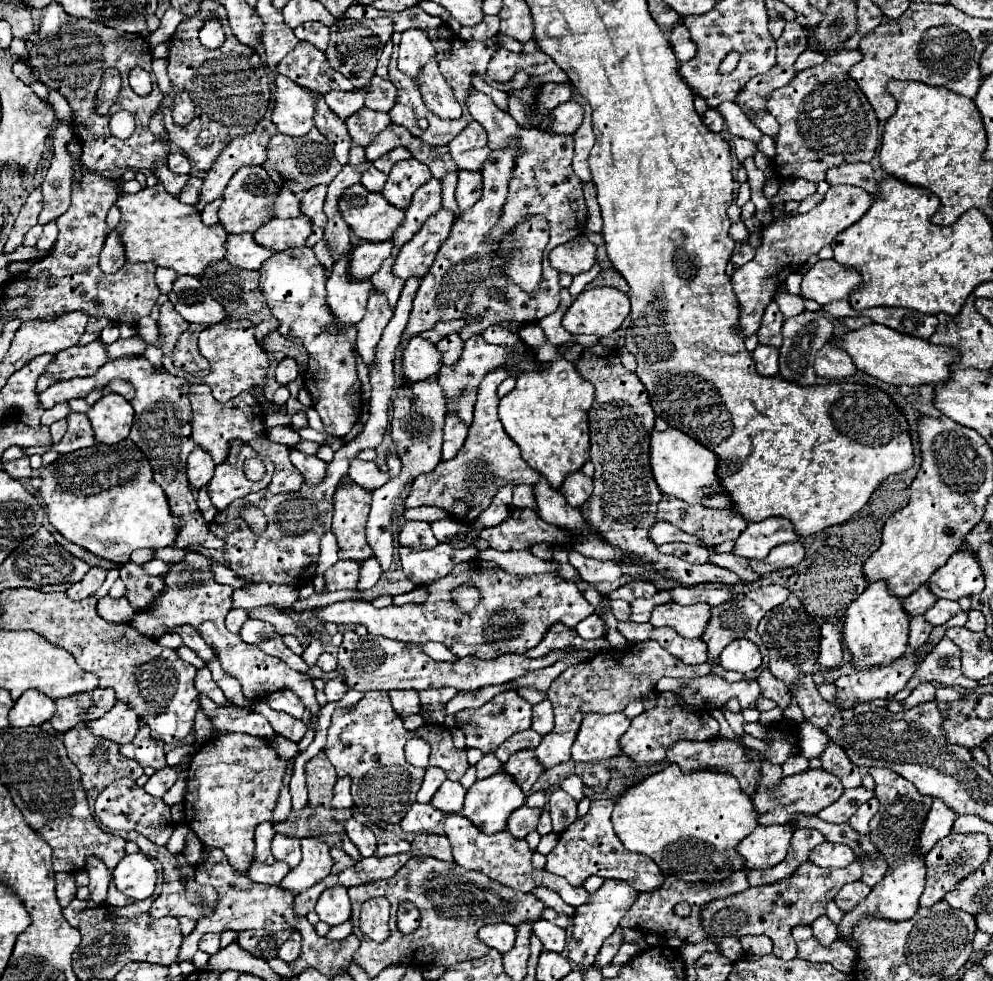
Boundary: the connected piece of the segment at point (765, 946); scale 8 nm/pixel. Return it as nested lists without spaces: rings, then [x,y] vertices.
[[[746,935],[740,939],[742,949],[747,955],[769,955],[772,952],[772,941],[765,935]]]

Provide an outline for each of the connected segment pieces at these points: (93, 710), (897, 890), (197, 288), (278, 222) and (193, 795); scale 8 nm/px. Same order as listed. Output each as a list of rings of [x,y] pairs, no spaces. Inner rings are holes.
[[[93,689],[91,693],[77,693],[73,697],[57,699],[57,711],[49,719],[55,731],[67,733],[73,729],[79,721],[87,723],[93,719],[103,717],[107,711],[113,709],[115,705],[115,693],[113,689]]]
[[[869,769],[867,773],[877,783],[875,797],[881,803],[877,815],[869,823],[871,843],[885,855],[885,859],[889,863],[889,873],[885,875],[885,879],[881,883],[877,883],[871,889],[869,897],[865,901],[861,901],[861,905],[857,905],[857,909],[845,913],[845,917],[841,919],[841,923],[837,927],[839,937],[845,937],[849,941],[849,947],[853,947],[853,949],[859,949],[859,941],[853,939],[853,929],[867,915],[883,917],[887,921],[905,921],[915,915],[915,911],[919,907],[919,897],[921,897],[923,885],[925,885],[925,873],[927,873],[925,859],[919,855],[915,845],[917,845],[917,837],[923,829],[925,817],[931,809],[931,803],[933,803],[933,799],[927,795],[921,795],[913,783],[909,783],[907,779],[903,779],[901,775],[897,775],[889,769]]]
[[[177,275],[167,297],[175,311],[189,323],[213,325],[227,317],[225,309],[209,295],[205,287],[201,287],[199,279],[193,275]]]
[[[301,215],[288,219],[273,217],[269,223],[261,225],[257,233],[253,233],[253,239],[261,243],[261,247],[279,253],[291,247],[303,247],[309,235],[311,235],[311,221],[305,215]]]
[[[227,733],[209,739],[189,765],[185,821],[203,845],[225,851],[237,873],[247,873],[253,863],[253,831],[259,823],[271,821],[283,773],[285,761],[277,757],[267,741],[243,733]]]

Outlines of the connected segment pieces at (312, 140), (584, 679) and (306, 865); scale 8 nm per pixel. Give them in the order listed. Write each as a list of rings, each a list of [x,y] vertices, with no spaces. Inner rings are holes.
[[[315,127],[303,137],[289,137],[283,133],[275,133],[269,141],[267,159],[263,161],[261,167],[269,173],[269,177],[277,185],[281,183],[281,187],[289,187],[295,195],[309,191],[315,185],[329,185],[341,171],[341,165],[337,163],[333,151],[329,149],[329,143]]]
[[[643,641],[641,653],[631,651],[617,651],[607,649],[597,653],[593,659],[573,665],[565,669],[549,687],[547,697],[553,703],[555,711],[555,727],[551,733],[547,733],[541,741],[541,745],[535,749],[537,761],[543,765],[543,769],[555,767],[559,763],[565,763],[571,759],[571,745],[575,741],[575,735],[579,731],[581,719],[585,713],[615,713],[623,711],[627,703],[635,699],[645,699],[657,685],[661,677],[675,677],[675,679],[689,679],[689,677],[703,677],[709,671],[713,671],[713,663],[701,663],[701,665],[685,665],[677,661],[677,657],[669,655],[657,641]]]
[[[317,837],[301,839],[303,859],[301,863],[289,871],[289,875],[281,881],[281,887],[293,893],[303,893],[321,879],[331,873],[333,857],[329,855],[329,845]]]

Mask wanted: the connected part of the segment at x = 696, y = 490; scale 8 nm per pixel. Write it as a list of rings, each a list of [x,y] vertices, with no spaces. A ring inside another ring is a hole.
[[[669,427],[667,431],[653,429],[651,439],[649,439],[649,453],[651,453],[649,461],[651,461],[653,479],[657,481],[657,487],[661,489],[661,493],[679,497],[691,505],[701,503],[713,509],[733,509],[715,473],[717,457],[707,447],[703,447],[699,441],[691,439],[689,435],[673,427]]]

